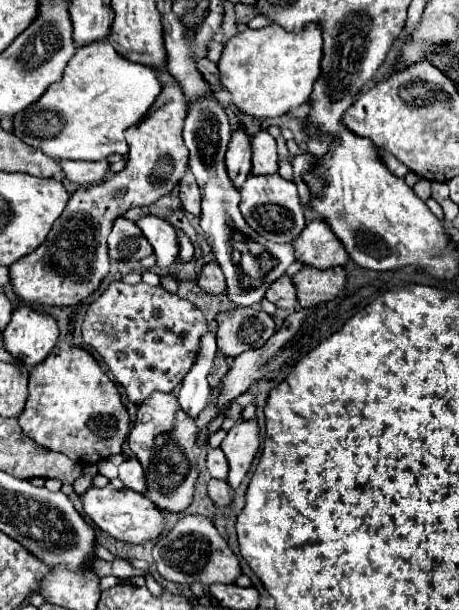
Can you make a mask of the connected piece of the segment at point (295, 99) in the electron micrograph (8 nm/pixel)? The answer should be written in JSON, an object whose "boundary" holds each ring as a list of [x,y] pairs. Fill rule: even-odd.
{"boundary":[[[308,23],[304,31],[290,33],[268,25],[262,29],[246,29],[236,33],[224,45],[218,61],[220,81],[230,91],[234,105],[252,117],[282,117],[294,107],[306,103],[312,85],[320,75],[322,59],[322,29],[318,23]]]}

